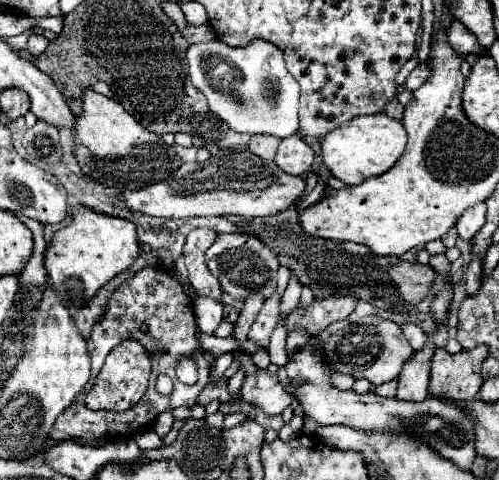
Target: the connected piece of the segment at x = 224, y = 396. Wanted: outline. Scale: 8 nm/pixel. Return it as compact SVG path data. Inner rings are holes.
M216 360L210 362L210 380L208 380L208 384L204 386L204 390L200 392L198 402L200 402L202 406L208 406L212 400L218 400L218 402L234 402L234 400L242 400L240 392L232 394L232 392L228 390L228 382L230 382L230 380L228 380L226 376L222 376L220 380L212 380L214 370L216 370Z

